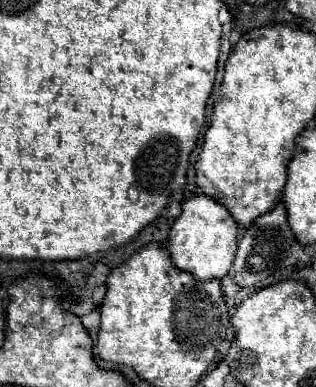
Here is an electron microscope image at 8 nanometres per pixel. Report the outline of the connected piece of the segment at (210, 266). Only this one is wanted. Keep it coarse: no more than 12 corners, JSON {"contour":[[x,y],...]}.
{"contour":[[206,195],[182,205],[166,249],[198,281],[232,269],[240,229]]}

